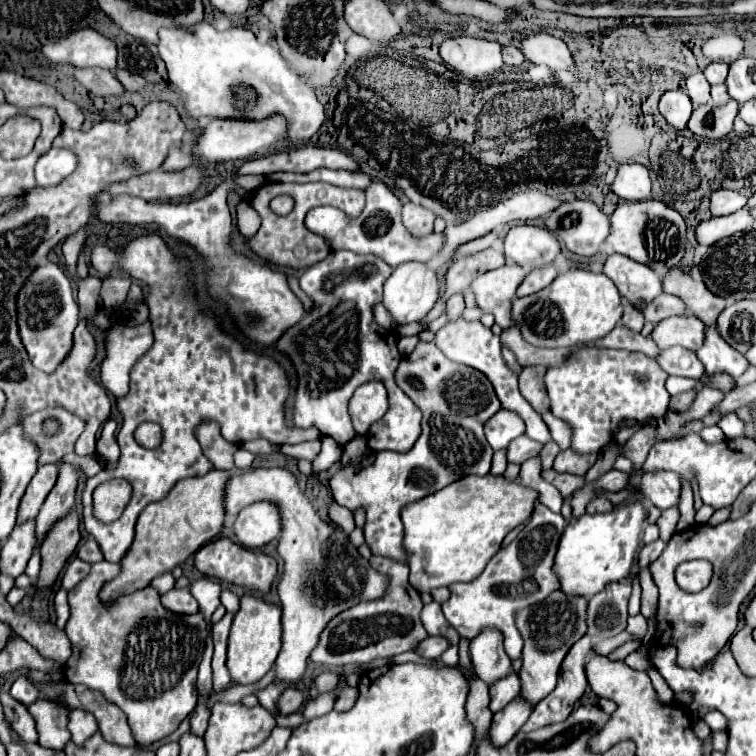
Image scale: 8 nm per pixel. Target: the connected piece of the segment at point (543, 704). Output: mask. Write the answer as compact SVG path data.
M584 636L580 644L572 646L572 652L564 658L564 664L560 668L560 680L552 694L548 694L544 700L540 700L534 708L534 714L528 718L528 722L522 726L524 732L532 732L556 722L562 722L574 708L576 700L584 694L588 682L584 664L588 656L594 654L592 636Z

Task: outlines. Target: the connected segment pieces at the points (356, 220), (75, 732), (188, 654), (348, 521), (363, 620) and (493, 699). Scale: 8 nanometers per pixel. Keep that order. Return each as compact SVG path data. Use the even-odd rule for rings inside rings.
M372 180L366 192L366 206L360 212L360 216L348 216L344 210L334 206L316 206L308 212L306 226L328 240L328 246L336 250L352 250L356 254L372 254L384 260L388 266L396 268L404 262L428 262L442 246L444 236L432 234L422 240L416 240L414 236L408 236L404 232L404 226L400 224L400 200L394 196L394 192L380 180Z
M72 710L70 712L70 724L68 724L70 732L72 732L72 742L76 742L76 746L84 744L84 740L88 740L90 736L96 734L98 726L96 720L92 720L92 714L88 712L80 712L80 710Z
M106 560L96 562L92 564L90 574L68 592L70 620L64 632L72 642L72 656L64 664L64 676L70 684L84 684L90 690L102 692L106 700L116 704L128 716L136 742L140 746L148 746L178 730L180 722L188 718L196 706L196 674L202 660L202 628L190 622L186 626L186 614L174 614L164 608L160 602L160 592L152 584L144 590L120 596L112 604L102 602L100 592L104 584L114 580L118 574L118 564Z
M330 504L330 520L334 524L340 524L346 532L352 532L354 530L354 516L348 508L340 506L340 504Z
M372 556L370 564L390 576L388 596L372 602L364 602L348 612L336 616L328 628L320 634L320 644L312 650L310 660L314 664L326 666L346 666L346 664L368 664L374 658L396 656L402 652L416 650L422 640L428 638L428 632L420 620L422 598L408 584L408 564L392 560L388 556Z
M510 672L508 676L496 680L488 688L490 688L490 710L492 712L498 712L512 698L516 698L520 694L520 678L518 678L516 672Z

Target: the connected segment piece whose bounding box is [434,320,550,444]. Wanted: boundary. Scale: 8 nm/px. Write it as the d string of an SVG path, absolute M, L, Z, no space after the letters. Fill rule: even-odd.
M458 320L456 324L446 324L442 326L438 332L436 332L436 346L442 350L442 354L446 358L450 358L452 362L460 362L460 364L466 364L466 366L472 366L476 370L480 370L482 374L486 374L486 378L492 382L500 402L502 402L502 408L510 410L510 412L516 412L524 424L526 424L526 434L528 438L540 442L540 444L546 444L550 442L550 432L548 432L548 426L544 424L542 416L524 400L524 396L520 394L518 390L518 378L512 376L512 372L508 370L508 366L504 364L502 360L502 344L500 344L500 336L496 336L490 328L486 328L482 322L466 322L466 320Z

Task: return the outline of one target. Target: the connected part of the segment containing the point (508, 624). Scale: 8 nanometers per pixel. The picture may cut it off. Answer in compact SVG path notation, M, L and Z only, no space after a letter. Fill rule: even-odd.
M536 504L532 520L526 528L504 548L500 548L494 558L486 564L484 572L466 584L450 586L450 600L442 604L442 612L452 628L472 640L482 628L496 626L504 634L504 650L510 660L522 656L522 636L514 624L514 612L538 600L544 600L550 592L560 588L560 578L554 572L554 556L558 550L560 536L566 528L562 514Z

